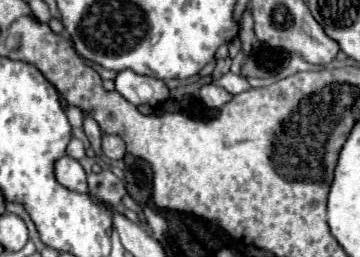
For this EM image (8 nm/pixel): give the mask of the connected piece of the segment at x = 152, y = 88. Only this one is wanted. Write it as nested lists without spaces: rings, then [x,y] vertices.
[[[132,70],[118,72],[114,82],[116,82],[116,90],[134,106],[140,106],[140,104],[156,106],[156,104],[164,102],[170,92],[162,80],[150,78],[150,76],[140,76]]]

